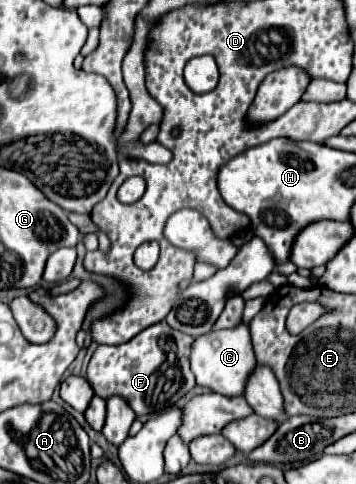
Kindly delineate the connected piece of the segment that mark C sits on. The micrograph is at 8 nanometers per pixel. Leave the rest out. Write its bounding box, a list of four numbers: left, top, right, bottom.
[189,321,255,397]

